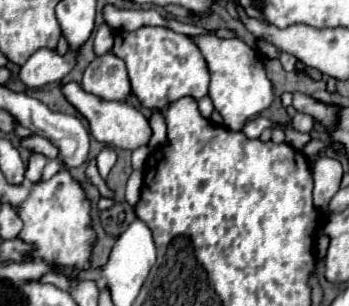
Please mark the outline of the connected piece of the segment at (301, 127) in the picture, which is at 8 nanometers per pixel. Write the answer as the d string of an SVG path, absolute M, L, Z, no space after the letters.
M296 112L294 118L292 118L292 128L298 130L298 132L312 132L312 128L314 128L314 118L308 116L308 114Z

